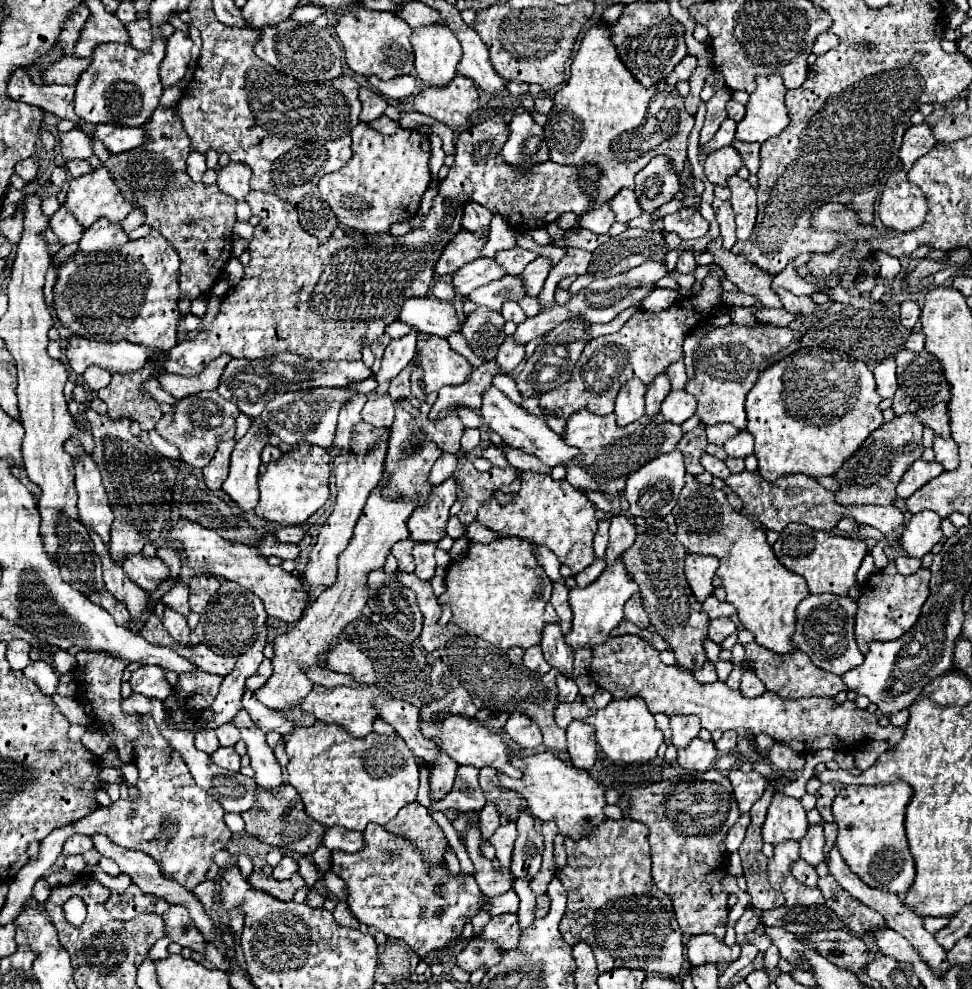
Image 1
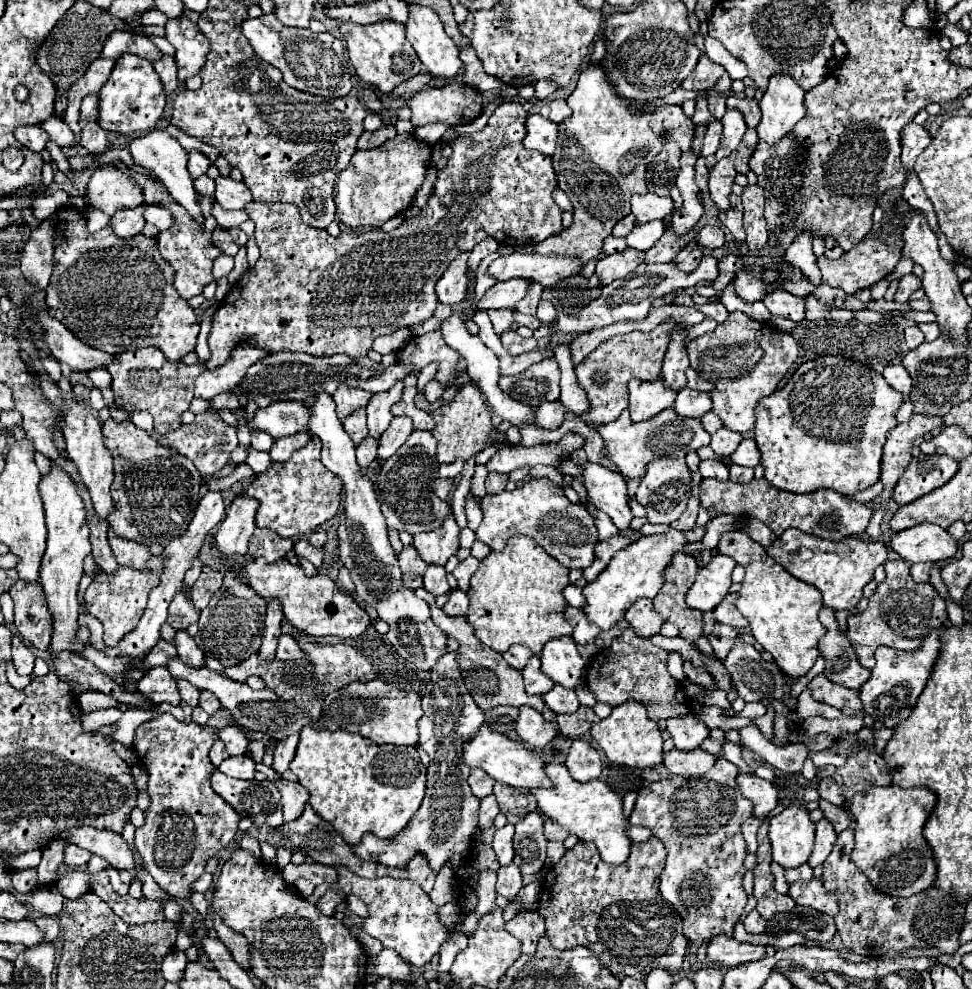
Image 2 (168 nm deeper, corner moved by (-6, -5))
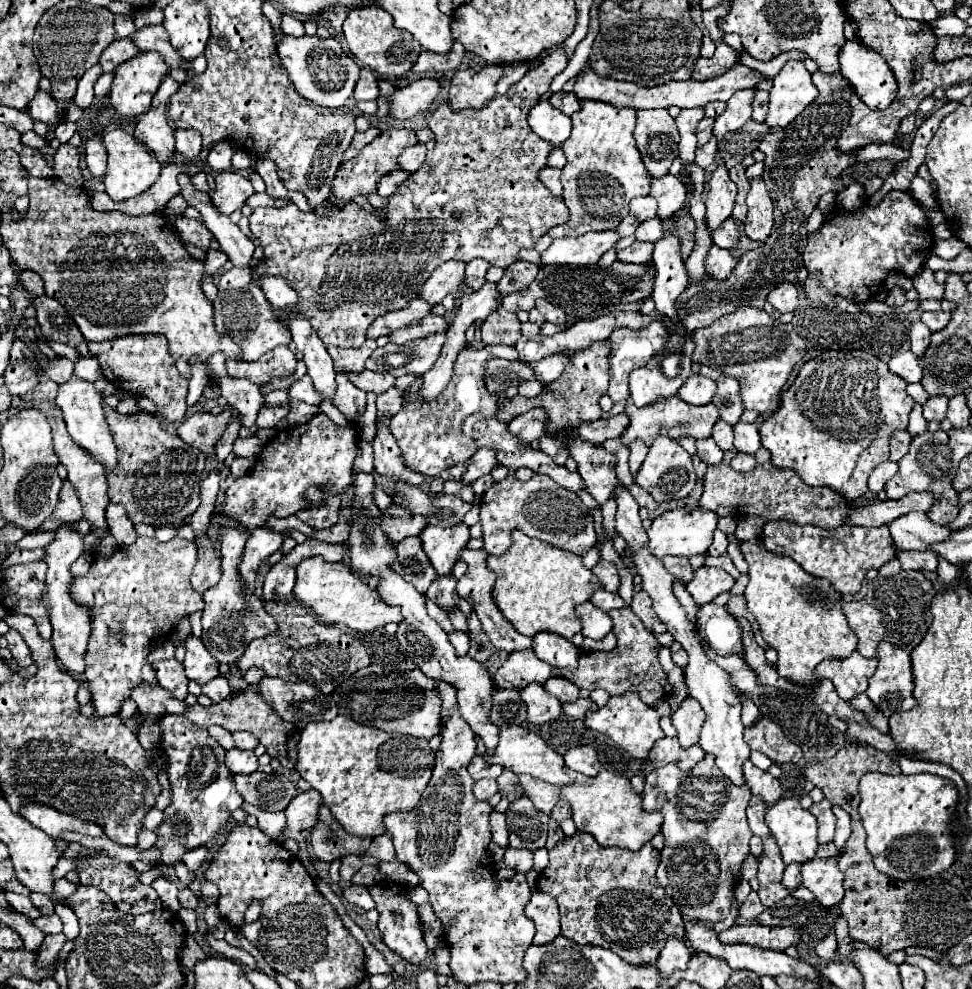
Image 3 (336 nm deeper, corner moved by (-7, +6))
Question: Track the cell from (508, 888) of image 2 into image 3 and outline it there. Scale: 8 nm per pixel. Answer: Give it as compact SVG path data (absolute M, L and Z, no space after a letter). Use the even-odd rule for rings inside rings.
M508 847L504 853L504 863L506 867L514 869L514 871L530 871L532 869L532 853L528 849L512 849Z

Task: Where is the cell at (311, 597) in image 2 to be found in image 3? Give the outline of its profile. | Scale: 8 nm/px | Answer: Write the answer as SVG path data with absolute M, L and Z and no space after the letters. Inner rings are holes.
M310 557L302 561L296 569L296 587L294 587L294 599L308 605L318 619L322 619L328 625L346 625L352 631L372 632L378 627L384 627L386 623L394 621L400 623L402 615L398 607L386 605L376 589L370 589L366 581L362 581L356 573L350 571L344 563L328 563L322 557Z

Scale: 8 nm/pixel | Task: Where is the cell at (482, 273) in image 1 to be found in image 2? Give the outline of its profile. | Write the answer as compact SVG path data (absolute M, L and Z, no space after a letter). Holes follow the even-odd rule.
M513 252L509 256L501 256L491 262L489 272L497 280L525 278L537 282L541 286L553 286L559 280L565 280L573 274L581 274L585 262L577 256L541 256L541 254L519 254Z

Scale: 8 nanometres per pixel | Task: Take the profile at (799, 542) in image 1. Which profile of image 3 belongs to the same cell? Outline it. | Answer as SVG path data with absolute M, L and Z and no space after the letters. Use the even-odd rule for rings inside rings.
M768 521L762 531L762 543L772 553L792 557L810 575L830 581L840 595L858 593L866 571L880 569L896 555L892 551L892 537L886 525L872 529L844 523L836 529L820 529L814 525L798 525L790 521Z

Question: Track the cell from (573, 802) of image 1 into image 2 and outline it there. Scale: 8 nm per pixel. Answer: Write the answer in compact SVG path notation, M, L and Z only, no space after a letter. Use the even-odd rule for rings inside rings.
M547 764L545 770L555 788L547 790L547 788L537 788L531 790L535 800L537 800L537 808L551 820L557 820L563 828L567 828L571 834L575 834L579 840L583 842L593 842L599 848L601 860L613 866L623 864L629 858L629 848L633 844L633 840L627 836L627 828L629 828L629 820L623 814L623 800L619 794L615 794L607 784L603 784L601 780L589 780L589 782L575 782L567 768L563 764Z

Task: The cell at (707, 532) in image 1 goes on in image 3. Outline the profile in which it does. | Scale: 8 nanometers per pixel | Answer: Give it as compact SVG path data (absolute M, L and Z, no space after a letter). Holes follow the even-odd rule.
M758 539L740 541L740 551L750 565L750 569L748 569L750 583L744 591L746 607L756 617L756 621L760 625L760 633L766 639L766 643L778 651L778 663L776 663L778 673L800 685L818 683L814 679L814 667L822 659L848 657L856 649L856 635L848 627L848 621L842 613L842 595L838 595L828 581L802 571L800 565L794 563L794 559L770 553Z

